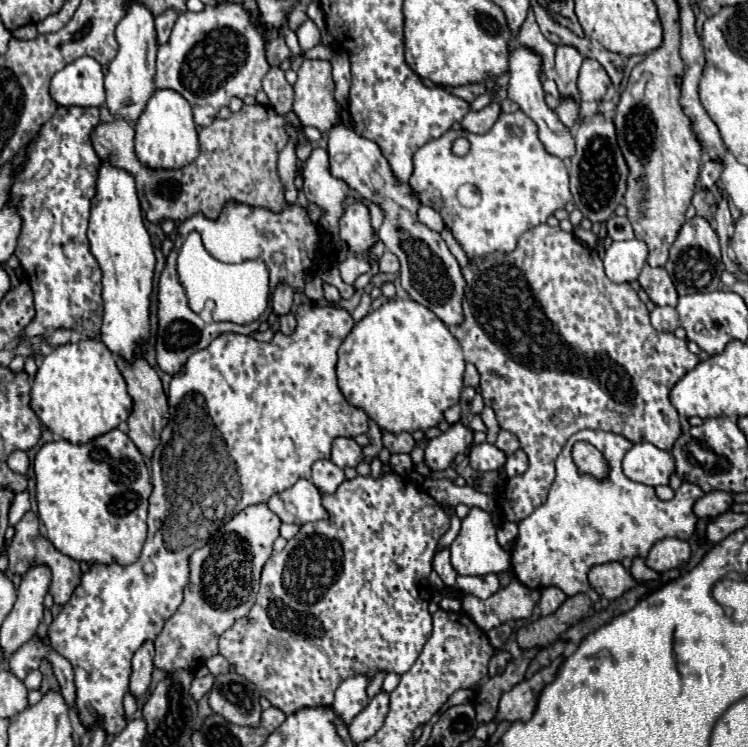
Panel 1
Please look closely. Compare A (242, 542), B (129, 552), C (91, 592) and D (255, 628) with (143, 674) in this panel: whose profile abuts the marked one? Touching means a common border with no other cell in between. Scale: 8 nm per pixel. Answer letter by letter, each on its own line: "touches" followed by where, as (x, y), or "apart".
A: touches (154, 653)
B: apart
C: touches (131, 660)
D: apart

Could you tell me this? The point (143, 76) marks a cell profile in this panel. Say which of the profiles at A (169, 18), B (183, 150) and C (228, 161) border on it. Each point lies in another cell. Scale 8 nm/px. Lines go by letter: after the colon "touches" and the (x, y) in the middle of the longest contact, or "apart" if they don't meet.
A: touches (155, 31)
B: touches (145, 107)
C: touches (123, 119)

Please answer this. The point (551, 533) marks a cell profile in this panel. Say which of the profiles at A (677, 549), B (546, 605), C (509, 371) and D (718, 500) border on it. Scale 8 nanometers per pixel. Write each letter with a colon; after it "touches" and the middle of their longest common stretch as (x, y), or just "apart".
A: touches (662, 539)
B: touches (557, 587)
C: touches (559, 454)
D: touches (693, 504)

